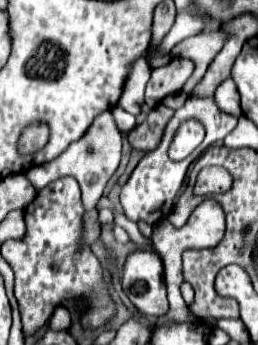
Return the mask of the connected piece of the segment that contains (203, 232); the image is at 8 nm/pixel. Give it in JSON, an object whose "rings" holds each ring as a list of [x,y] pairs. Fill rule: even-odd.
{"rings":[[[204,200],[190,216],[190,220],[186,222],[186,226],[182,228],[174,228],[170,224],[168,218],[164,218],[162,222],[156,222],[154,224],[154,234],[152,234],[152,240],[154,240],[154,246],[156,246],[156,252],[160,254],[162,262],[164,262],[164,282],[168,286],[168,302],[170,302],[170,310],[166,316],[162,316],[158,320],[158,324],[162,322],[170,322],[170,320],[176,320],[176,322],[194,322],[194,314],[190,314],[186,302],[182,300],[180,296],[180,284],[182,284],[182,252],[186,249],[204,249],[213,248],[222,240],[224,236],[224,210],[222,206],[218,206],[218,202],[214,200]]]}

